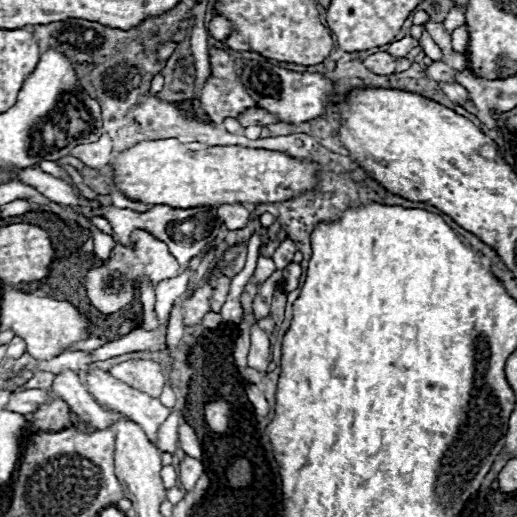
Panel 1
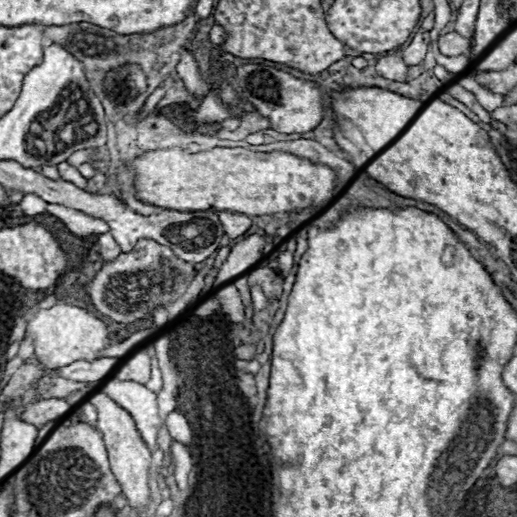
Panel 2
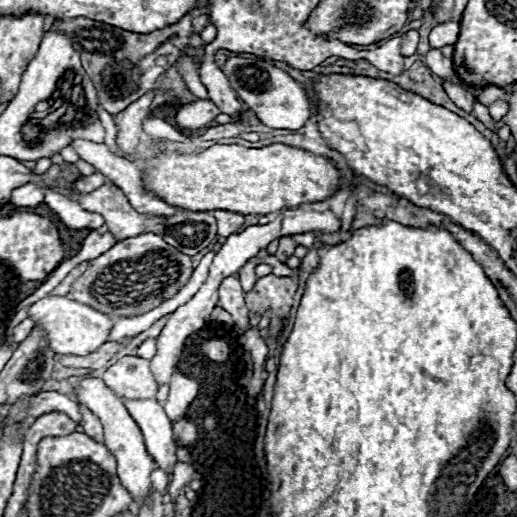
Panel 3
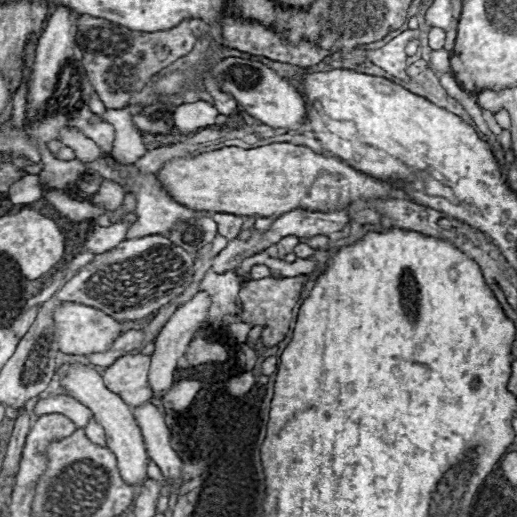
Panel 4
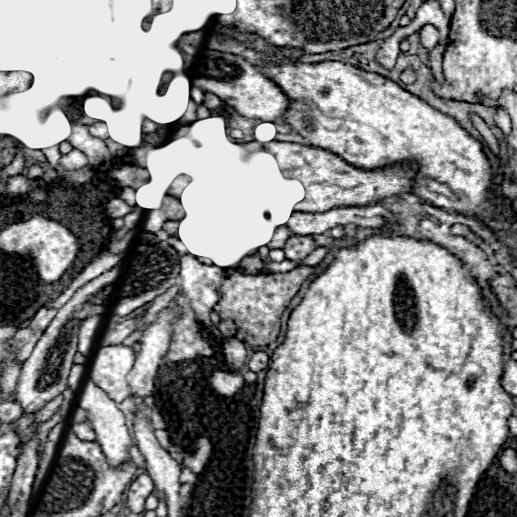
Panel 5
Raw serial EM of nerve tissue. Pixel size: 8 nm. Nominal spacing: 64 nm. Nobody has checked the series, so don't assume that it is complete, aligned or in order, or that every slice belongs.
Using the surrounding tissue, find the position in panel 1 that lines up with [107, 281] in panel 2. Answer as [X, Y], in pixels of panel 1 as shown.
[99, 273]

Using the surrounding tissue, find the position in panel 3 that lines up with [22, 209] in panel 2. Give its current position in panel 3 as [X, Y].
[17, 204]

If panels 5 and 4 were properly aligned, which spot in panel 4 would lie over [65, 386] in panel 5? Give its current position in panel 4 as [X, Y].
[49, 380]

